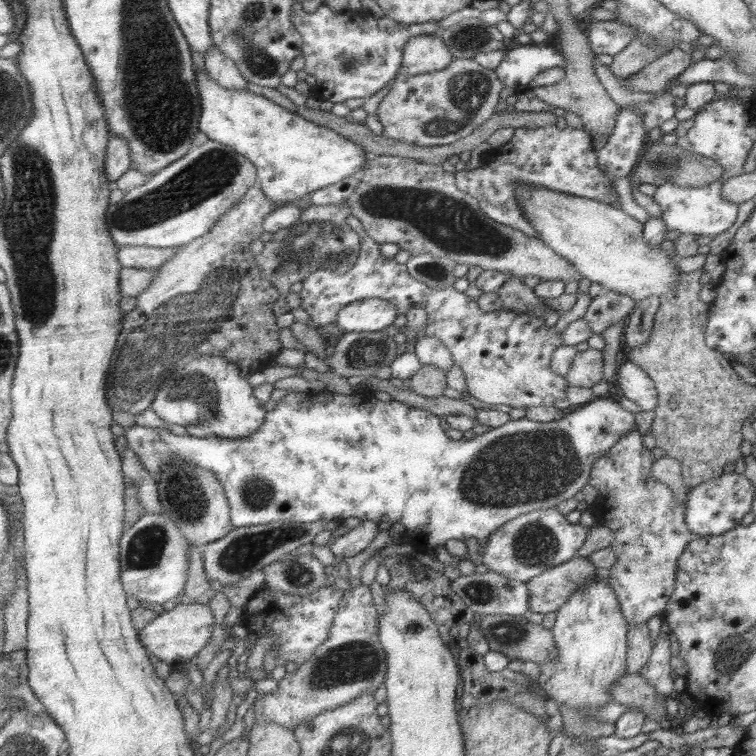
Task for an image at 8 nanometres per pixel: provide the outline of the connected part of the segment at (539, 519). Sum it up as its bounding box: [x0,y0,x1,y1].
[466,507,590,583]

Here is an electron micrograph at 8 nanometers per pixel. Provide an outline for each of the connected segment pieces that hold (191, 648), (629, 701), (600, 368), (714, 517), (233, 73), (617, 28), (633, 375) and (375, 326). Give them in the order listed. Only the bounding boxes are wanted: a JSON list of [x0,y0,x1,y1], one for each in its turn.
[[141,602,216,666],[610,674,669,722],[566,347,604,388],[685,473,755,537],[206,44,250,90],[583,19,637,56],[617,361,659,412],[338,298,398,332]]

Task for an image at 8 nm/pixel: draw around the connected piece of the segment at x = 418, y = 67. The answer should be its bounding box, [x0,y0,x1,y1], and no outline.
[404,36,455,76]

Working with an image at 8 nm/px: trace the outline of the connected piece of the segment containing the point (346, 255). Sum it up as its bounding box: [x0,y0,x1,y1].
[257,202,363,316]

